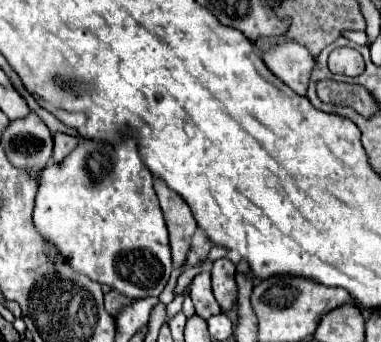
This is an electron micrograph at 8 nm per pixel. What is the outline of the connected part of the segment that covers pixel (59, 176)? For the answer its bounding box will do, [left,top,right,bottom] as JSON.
[33,138,171,298]

